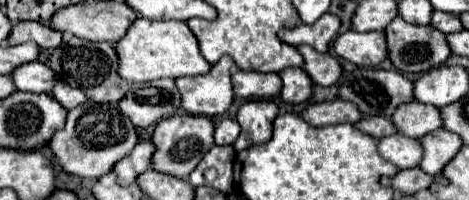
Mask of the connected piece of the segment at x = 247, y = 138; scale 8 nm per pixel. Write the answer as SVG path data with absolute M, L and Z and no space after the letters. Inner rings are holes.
M269 100L245 102L237 112L241 134L235 140L233 148L239 152L239 150L245 150L247 146L267 142L271 138L271 126L275 116L277 116L277 106Z

